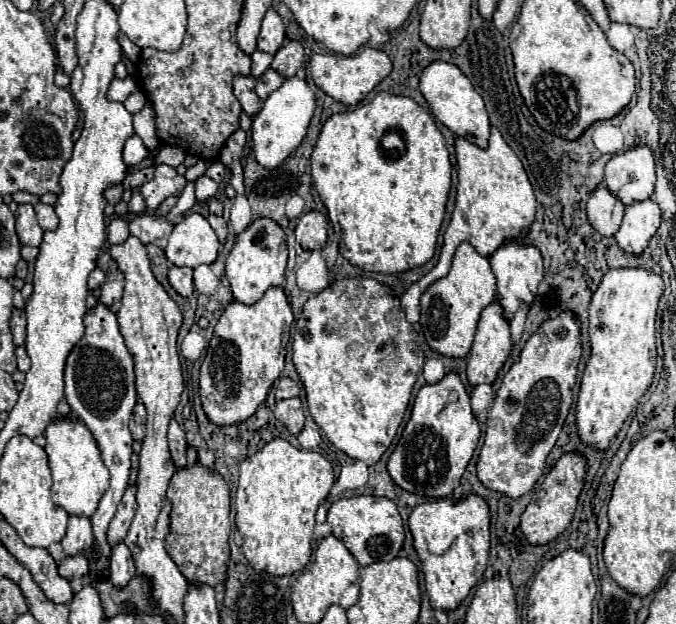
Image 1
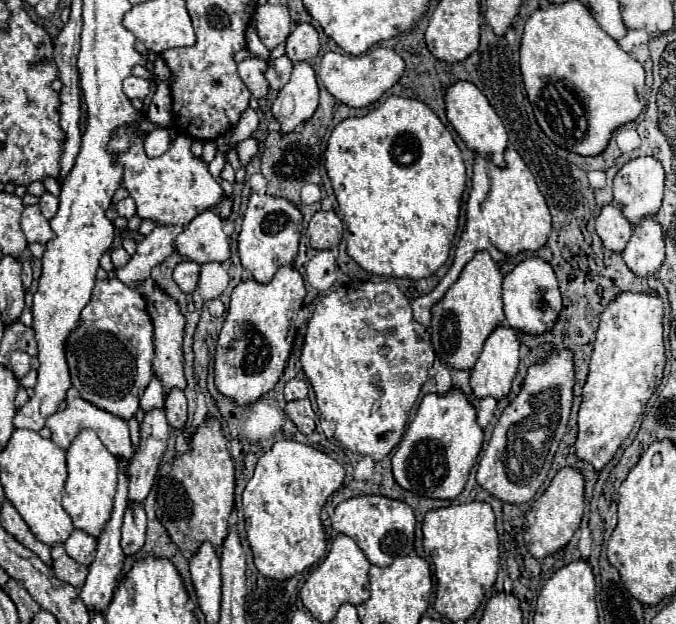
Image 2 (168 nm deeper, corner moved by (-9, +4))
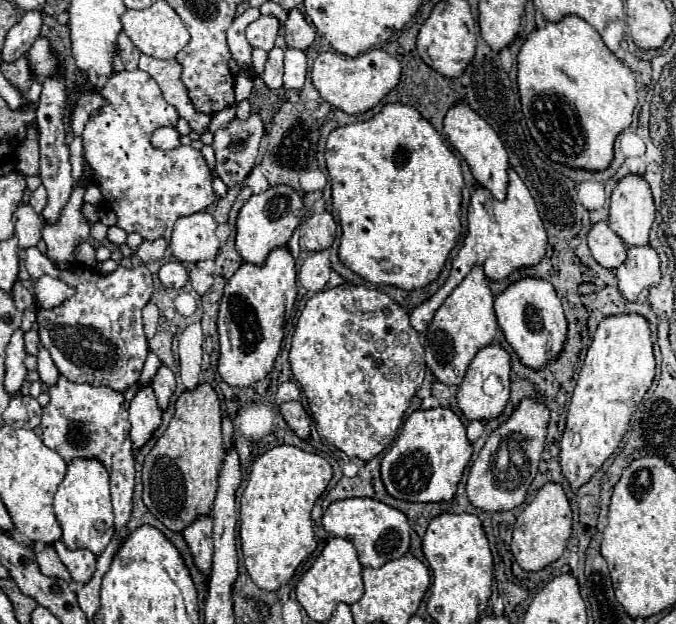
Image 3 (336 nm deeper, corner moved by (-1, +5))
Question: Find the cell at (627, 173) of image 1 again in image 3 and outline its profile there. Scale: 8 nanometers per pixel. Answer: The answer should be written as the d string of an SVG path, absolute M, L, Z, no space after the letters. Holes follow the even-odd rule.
M641 174L623 176L611 194L609 226L621 236L625 246L643 246L643 244L649 244L649 228L653 220L655 220L655 204L653 204L649 182Z

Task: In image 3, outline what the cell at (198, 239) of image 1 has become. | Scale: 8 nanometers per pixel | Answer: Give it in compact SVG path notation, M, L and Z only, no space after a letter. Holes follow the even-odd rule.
M195 212L179 218L171 236L171 252L179 262L215 260L221 242L215 236L217 222L209 212Z

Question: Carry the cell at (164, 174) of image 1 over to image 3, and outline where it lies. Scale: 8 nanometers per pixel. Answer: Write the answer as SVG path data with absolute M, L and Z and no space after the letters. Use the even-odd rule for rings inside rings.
M115 72L101 90L101 96L107 100L107 106L103 106L101 114L87 122L83 130L83 152L85 160L95 170L95 184L101 188L105 196L105 206L117 212L117 226L125 232L139 232L145 240L155 240L161 236L169 238L177 218L201 212L215 202L209 166L203 154L191 146L179 146L173 150L155 150L151 146L151 132L161 126L177 124L179 114L173 106L169 106L163 100L157 82L147 72Z

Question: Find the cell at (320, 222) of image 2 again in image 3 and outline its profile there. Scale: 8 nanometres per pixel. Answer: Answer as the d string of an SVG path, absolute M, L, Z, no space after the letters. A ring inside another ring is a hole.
M329 212L311 214L307 220L303 220L299 228L301 228L299 244L303 250L309 252L327 250L337 236L337 224Z

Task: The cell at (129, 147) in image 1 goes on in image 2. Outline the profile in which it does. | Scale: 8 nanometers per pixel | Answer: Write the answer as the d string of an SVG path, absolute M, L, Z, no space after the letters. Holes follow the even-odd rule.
M155 129L145 139L145 151L149 157L163 155L171 145L173 145L173 139L171 139L167 129Z

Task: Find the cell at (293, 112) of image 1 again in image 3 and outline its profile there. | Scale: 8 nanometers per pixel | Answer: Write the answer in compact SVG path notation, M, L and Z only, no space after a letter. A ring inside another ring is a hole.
M287 48L285 50L285 90L295 90L301 92L303 84L305 84L305 74L307 74L307 56L301 50L295 48Z

